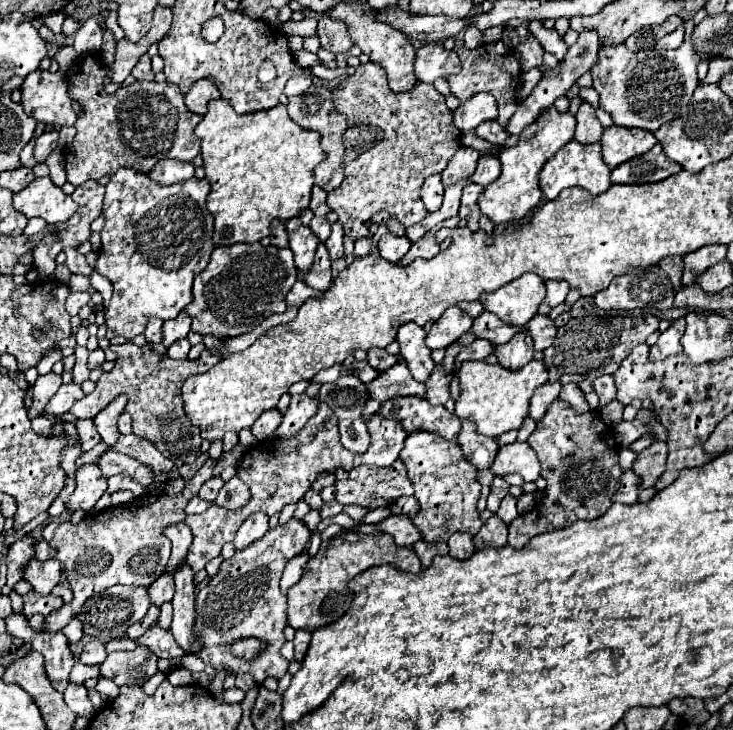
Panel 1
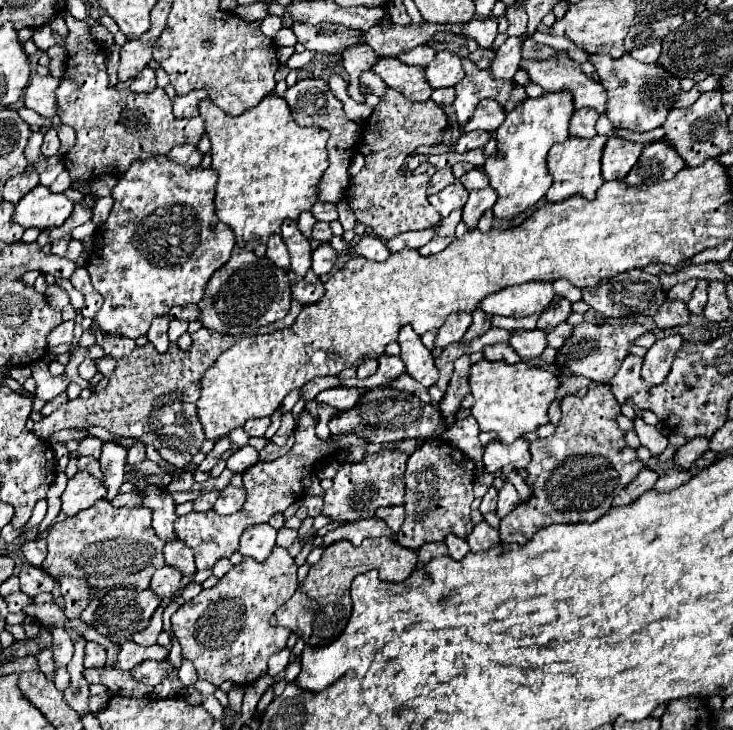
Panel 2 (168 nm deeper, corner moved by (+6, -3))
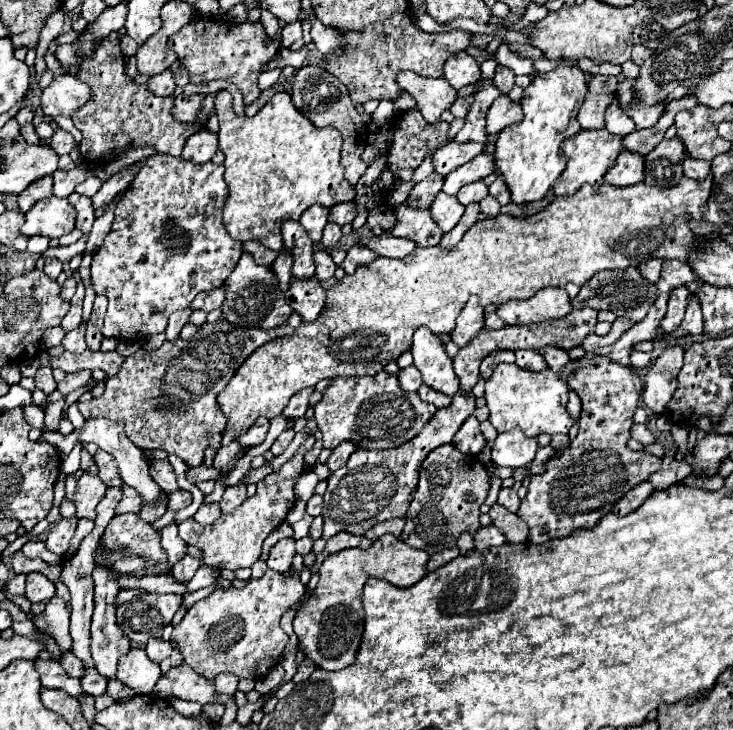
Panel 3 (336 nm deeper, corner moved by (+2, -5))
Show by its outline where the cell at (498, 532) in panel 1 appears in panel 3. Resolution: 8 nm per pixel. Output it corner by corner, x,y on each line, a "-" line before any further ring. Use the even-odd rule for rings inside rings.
494,525
478,529
476,535
474,535
476,551
486,551
490,547
498,547
498,545
504,545
504,543
506,543
506,537

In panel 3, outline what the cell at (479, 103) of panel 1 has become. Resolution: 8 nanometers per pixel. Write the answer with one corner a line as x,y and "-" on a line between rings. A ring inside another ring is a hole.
500,95
490,111
488,111
488,117
486,117
486,131
490,135
498,135
502,129
510,127
510,125
516,125
524,119
524,113
522,113
522,107
520,103
514,103
508,95

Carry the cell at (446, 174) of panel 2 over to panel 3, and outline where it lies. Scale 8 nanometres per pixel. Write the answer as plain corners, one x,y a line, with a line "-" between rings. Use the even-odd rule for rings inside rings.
490,151
480,153
478,157
474,157
472,161
468,161
466,165
454,169
452,173
448,173
448,177
444,179
444,187
442,191
446,195
456,195
456,191
472,181
480,181
486,179
488,175
492,175
496,171
496,159

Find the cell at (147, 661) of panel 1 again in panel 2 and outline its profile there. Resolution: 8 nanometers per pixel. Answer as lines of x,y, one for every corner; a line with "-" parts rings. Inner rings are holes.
142,661
140,665
130,669
130,675
134,679
138,679
140,683
158,685
164,679
164,675
168,675
170,669
172,667
170,667
168,661

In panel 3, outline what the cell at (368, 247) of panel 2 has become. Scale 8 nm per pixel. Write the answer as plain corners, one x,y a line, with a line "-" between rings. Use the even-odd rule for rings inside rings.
354,245
348,253
346,253
346,259
342,261
342,269
346,271
346,275
352,275
356,265
366,265
366,263
372,263
378,255
374,251
368,251
366,247
360,247
360,245

